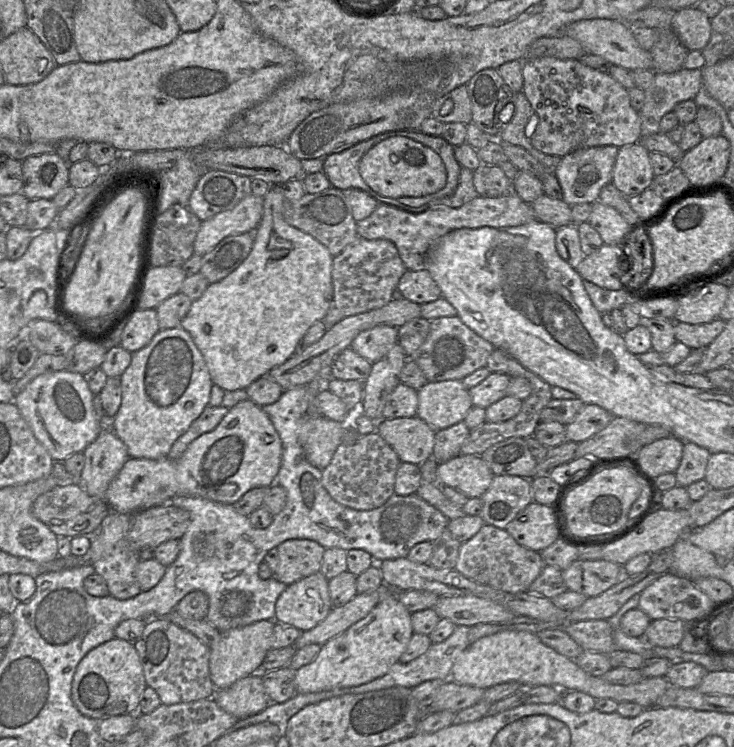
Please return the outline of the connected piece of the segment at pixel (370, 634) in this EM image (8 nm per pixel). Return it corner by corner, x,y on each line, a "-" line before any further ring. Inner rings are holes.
395,591
384,592
384,598
366,617
323,644
318,656
296,671
297,693
316,693
358,686
386,674
404,653
414,633
411,615

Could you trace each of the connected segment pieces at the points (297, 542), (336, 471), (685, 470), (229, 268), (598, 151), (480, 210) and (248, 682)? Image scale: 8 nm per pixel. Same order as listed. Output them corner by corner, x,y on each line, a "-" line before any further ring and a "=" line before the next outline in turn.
289,539
277,546
279,564
273,577
290,585
320,571
324,551
310,539
=
375,431
362,435
356,443
341,443
330,463
322,470
322,484
338,503
356,509
382,506
394,493
397,469
401,463
393,448
=
684,442
682,458
675,471
677,484
687,487
705,477
710,452
693,443
=
253,232
224,238
211,251
202,256
200,273
210,284
224,279
248,257
253,244
=
614,145
593,146
577,149
561,157
553,172
562,188
562,200
570,206
599,200
601,189
612,182
612,171
618,149
619,147
=
511,192
496,198
477,196
459,208
434,205
419,214
380,203
370,216
358,221
356,227
359,237
368,240
386,239
394,243
405,267
416,271
425,269
426,254
431,245
452,230
515,227
534,220
537,219
532,206
524,202
515,192
=
261,672
241,678
226,689
215,690
213,699
238,720
263,711
271,703

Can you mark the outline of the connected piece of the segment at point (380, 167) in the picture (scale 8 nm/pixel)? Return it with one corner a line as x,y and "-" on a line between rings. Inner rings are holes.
402,136
390,137
369,149
359,162
359,173
372,190
395,199
436,193
444,188
447,180
444,163
435,151

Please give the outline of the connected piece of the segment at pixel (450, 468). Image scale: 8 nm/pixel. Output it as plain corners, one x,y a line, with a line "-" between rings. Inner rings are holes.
458,455
439,462
437,468
438,484
455,488
468,498
481,497
493,477
493,472
481,455

